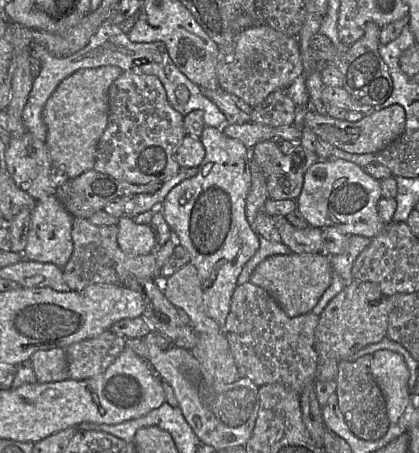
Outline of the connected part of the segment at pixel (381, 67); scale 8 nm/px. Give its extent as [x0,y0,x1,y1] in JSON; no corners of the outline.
[336,23,392,105]

